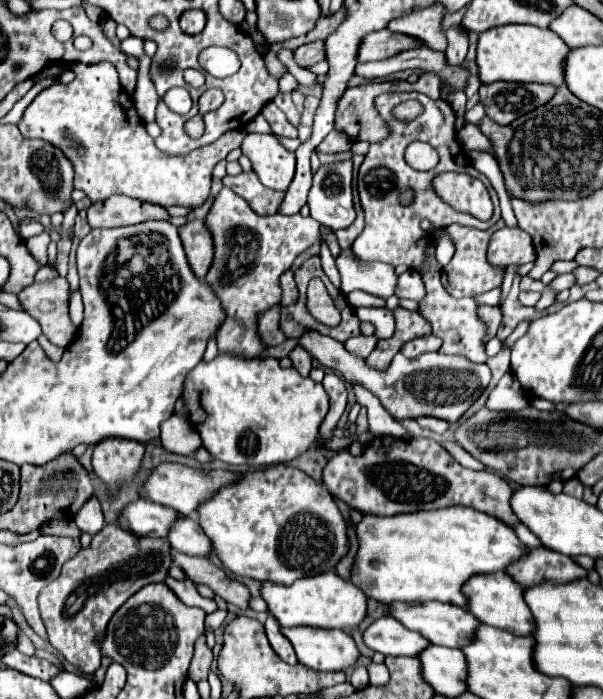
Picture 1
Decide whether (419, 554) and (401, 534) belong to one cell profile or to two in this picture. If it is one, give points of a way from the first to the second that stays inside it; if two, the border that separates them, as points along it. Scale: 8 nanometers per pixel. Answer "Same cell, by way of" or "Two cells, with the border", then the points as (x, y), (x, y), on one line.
Same cell, by way of (409, 545)

